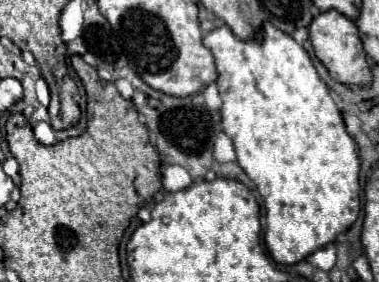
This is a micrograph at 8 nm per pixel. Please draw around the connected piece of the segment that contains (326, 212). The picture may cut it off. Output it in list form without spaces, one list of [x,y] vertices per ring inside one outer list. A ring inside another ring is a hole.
[[[264,23],[262,29],[260,29],[260,37],[254,37],[250,41],[242,41],[238,39],[226,25],[218,27],[218,29],[212,29],[208,35],[204,35],[204,45],[212,51],[214,55],[214,61],[216,61],[216,71],[218,71],[218,79],[216,79],[216,85],[218,85],[218,91],[220,91],[220,99],[222,99],[222,109],[220,109],[220,115],[222,115],[222,131],[232,139],[234,143],[234,149],[236,149],[236,161],[238,165],[244,169],[244,173],[256,183],[262,199],[264,199],[264,207],[266,207],[266,231],[264,231],[264,243],[266,243],[266,249],[268,253],[272,255],[274,261],[278,263],[298,263],[302,261],[306,255],[310,255],[312,251],[316,251],[318,247],[324,247],[328,245],[330,241],[334,241],[334,237],[342,231],[346,231],[356,219],[358,219],[358,213],[360,213],[360,183],[358,183],[358,173],[360,173],[360,159],[358,159],[358,153],[356,153],[356,143],[354,139],[344,131],[344,123],[342,123],[342,115],[340,115],[340,109],[338,105],[334,103],[330,91],[328,91],[328,85],[320,79],[318,71],[314,69],[306,49],[302,45],[298,45],[288,33],[276,29],[274,25],[270,23]]]

